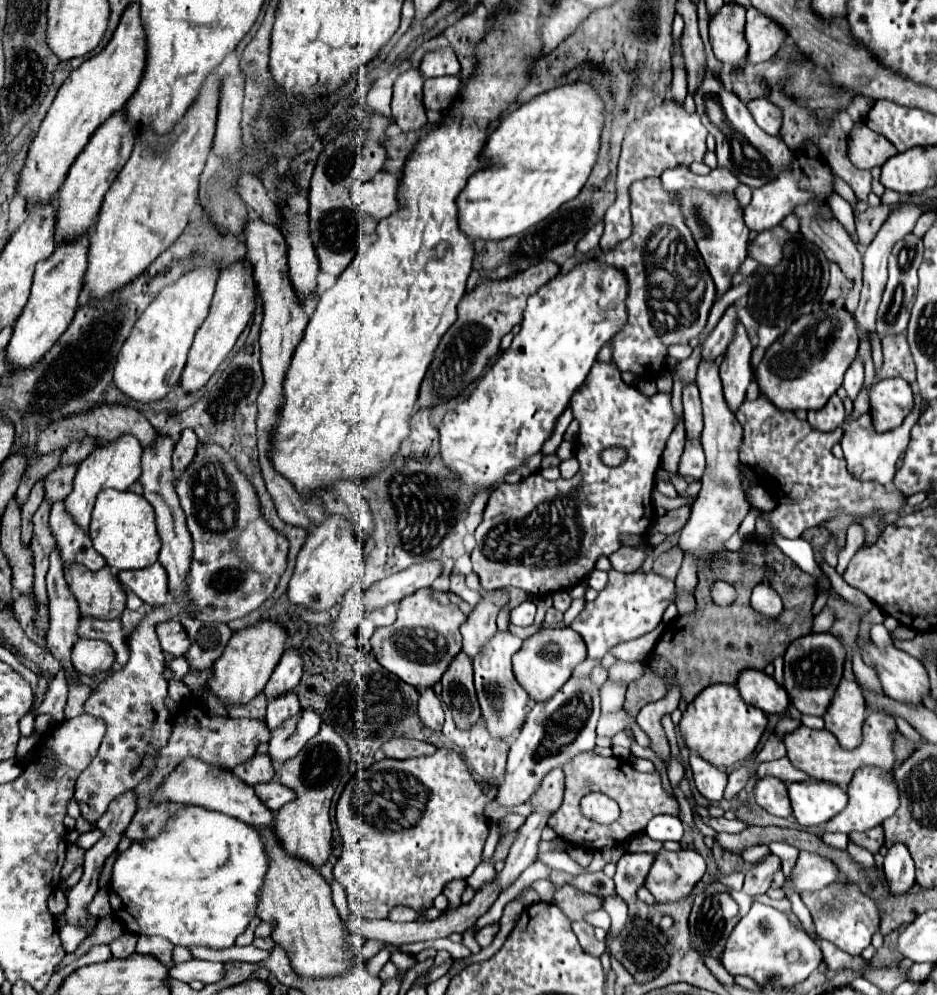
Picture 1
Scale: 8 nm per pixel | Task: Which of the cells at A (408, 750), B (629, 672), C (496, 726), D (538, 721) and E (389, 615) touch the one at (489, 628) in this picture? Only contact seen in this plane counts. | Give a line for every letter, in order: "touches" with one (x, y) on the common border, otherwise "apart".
A: apart
B: apart
C: touches (486, 644)
D: apart
E: apart

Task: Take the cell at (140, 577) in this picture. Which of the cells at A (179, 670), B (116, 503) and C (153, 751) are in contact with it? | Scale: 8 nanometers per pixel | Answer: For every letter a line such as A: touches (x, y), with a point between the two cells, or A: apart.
A: apart
B: touches (138, 568)
C: touches (162, 606)

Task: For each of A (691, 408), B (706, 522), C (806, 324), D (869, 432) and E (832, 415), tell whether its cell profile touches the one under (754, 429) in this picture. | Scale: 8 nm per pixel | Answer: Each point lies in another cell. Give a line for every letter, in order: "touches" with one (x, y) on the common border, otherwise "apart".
A: apart
B: touches (741, 436)
C: touches (775, 403)
D: touches (863, 479)
E: touches (821, 430)

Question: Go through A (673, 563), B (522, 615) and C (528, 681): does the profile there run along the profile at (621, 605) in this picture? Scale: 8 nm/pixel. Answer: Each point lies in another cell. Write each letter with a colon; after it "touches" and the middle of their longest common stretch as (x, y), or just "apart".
A: touches (662, 576)
B: apart
C: touches (581, 638)

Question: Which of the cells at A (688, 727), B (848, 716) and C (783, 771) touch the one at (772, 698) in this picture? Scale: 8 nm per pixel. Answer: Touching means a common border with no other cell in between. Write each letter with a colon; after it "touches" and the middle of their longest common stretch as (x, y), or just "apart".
A: touches (747, 702)
B: apart
C: apart

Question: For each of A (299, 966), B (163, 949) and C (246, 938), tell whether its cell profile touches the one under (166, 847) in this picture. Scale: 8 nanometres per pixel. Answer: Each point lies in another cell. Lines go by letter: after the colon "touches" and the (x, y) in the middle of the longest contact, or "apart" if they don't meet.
A: touches (267, 871)
B: touches (159, 936)
C: touches (245, 929)

